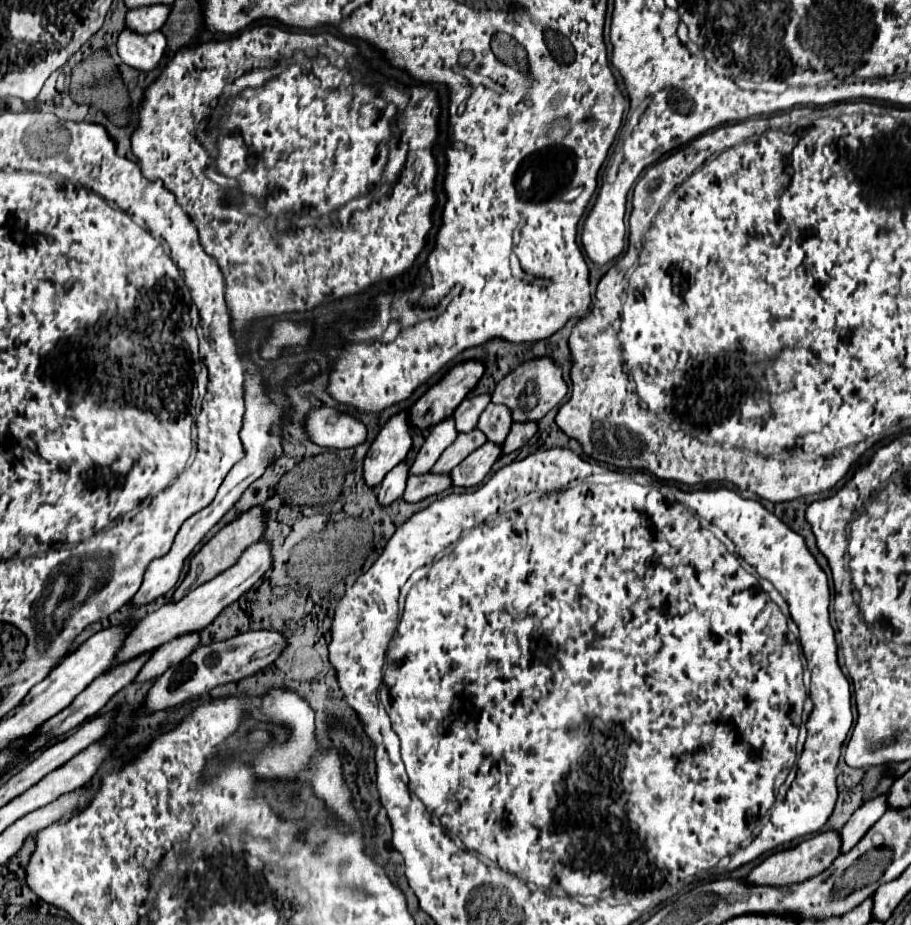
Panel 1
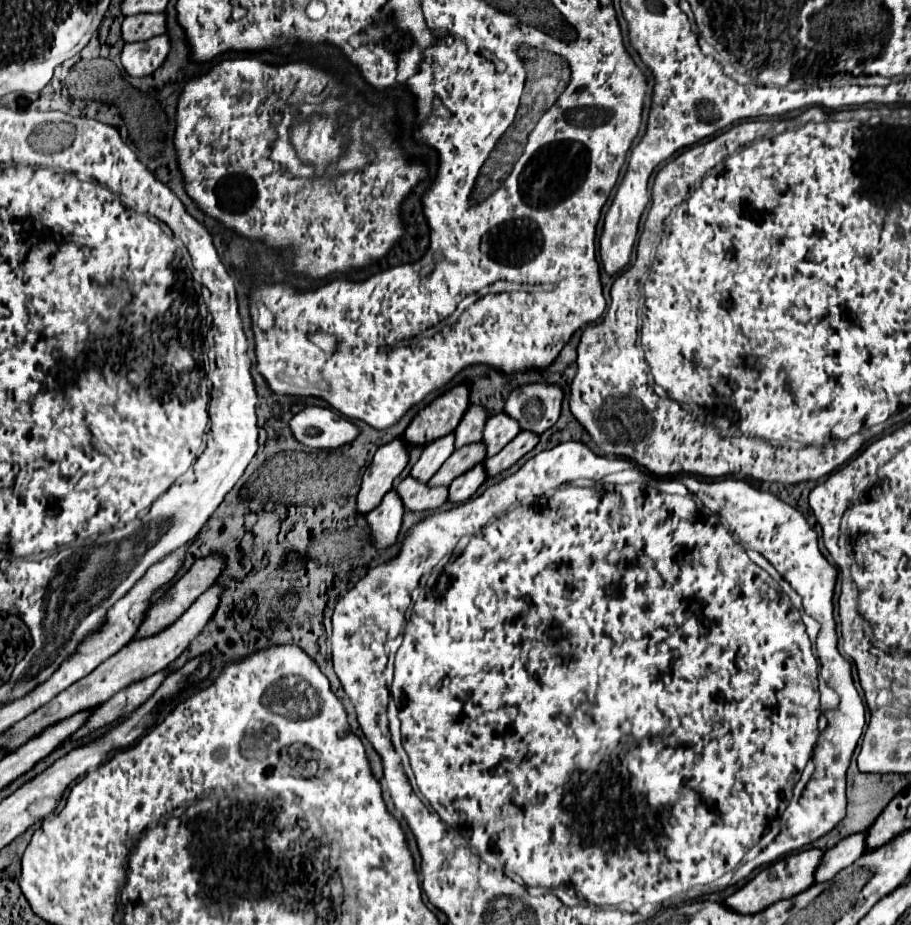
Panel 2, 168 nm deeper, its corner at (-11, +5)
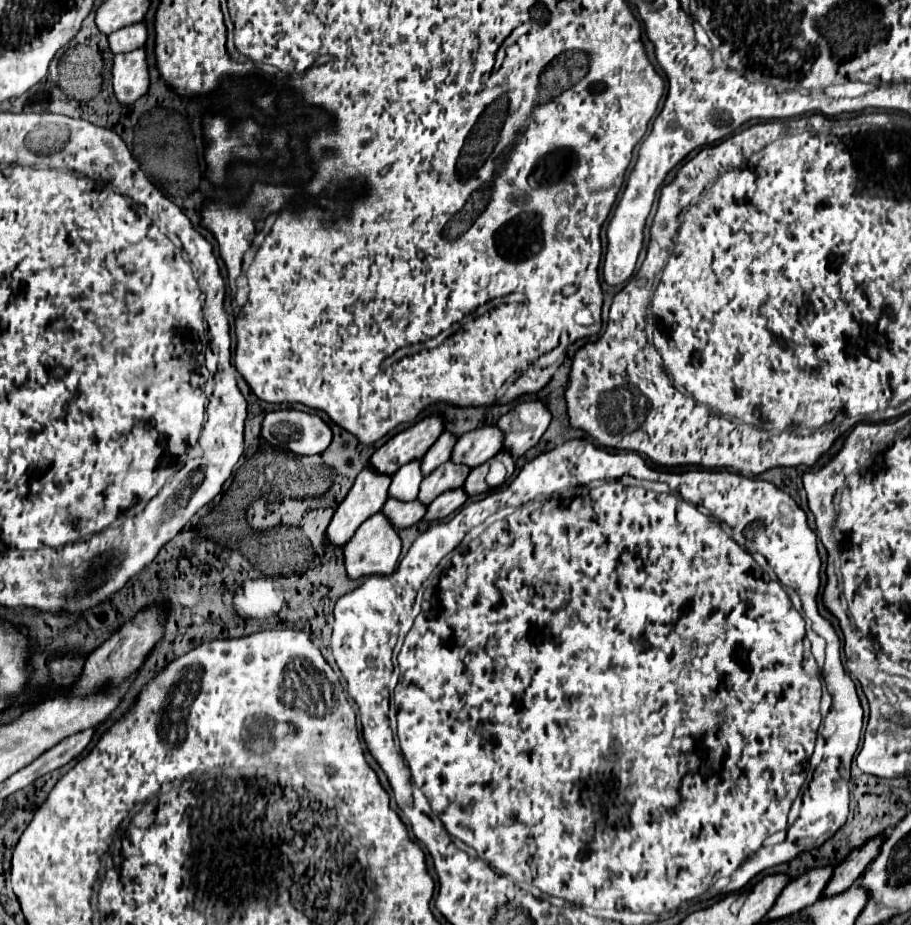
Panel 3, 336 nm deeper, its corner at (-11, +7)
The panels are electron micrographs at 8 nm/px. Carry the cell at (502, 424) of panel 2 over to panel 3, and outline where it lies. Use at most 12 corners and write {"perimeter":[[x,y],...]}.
{"perimeter":[[498,427],[462,435],[452,463],[478,467],[502,447]]}

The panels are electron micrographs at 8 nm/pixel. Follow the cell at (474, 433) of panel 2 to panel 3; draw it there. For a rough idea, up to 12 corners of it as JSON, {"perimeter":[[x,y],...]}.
{"perimeter":[[442,433],[422,457],[422,475],[428,477],[450,459],[456,437]]}

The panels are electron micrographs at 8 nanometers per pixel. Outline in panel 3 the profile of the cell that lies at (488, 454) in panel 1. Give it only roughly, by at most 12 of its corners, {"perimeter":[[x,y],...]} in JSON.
{"perimeter":[[462,489],[442,493],[426,507],[424,521],[438,521],[466,503]]}

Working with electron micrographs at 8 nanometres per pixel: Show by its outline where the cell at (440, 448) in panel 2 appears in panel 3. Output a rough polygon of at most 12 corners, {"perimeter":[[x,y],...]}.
{"perimeter":[[420,461],[392,475],[388,497],[414,501],[418,497]]}

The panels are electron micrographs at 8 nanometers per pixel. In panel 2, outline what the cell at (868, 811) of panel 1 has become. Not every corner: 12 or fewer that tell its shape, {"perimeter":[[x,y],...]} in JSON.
{"perimeter":[[866,831],[826,851],[816,883],[832,879],[866,851]]}

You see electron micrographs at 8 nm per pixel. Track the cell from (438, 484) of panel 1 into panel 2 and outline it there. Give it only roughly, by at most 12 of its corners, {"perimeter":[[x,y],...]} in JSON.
{"perimeter":[[406,477],[396,485],[410,511],[428,511],[448,499],[448,487]]}

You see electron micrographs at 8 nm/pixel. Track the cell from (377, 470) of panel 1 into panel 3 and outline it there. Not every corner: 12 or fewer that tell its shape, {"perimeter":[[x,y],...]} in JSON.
{"perimeter":[[366,467],[334,511],[326,545],[344,547],[388,499],[388,475]]}

